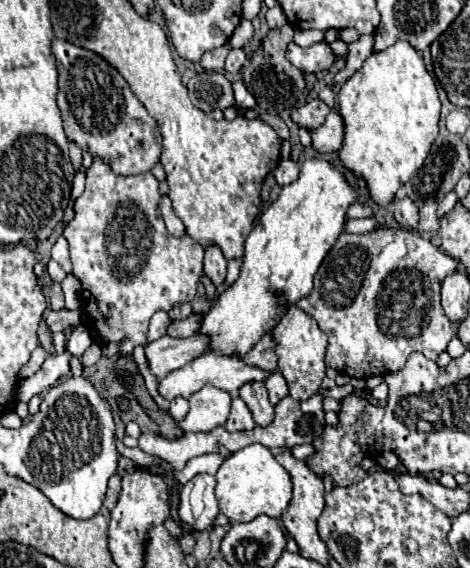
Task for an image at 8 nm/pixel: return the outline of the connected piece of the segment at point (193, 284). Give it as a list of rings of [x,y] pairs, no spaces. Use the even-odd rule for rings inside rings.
[[[94,160],[92,168],[86,172],[86,190],[74,204],[74,218],[64,228],[64,238],[70,244],[72,274],[82,282],[82,310],[86,320],[92,320],[96,338],[102,344],[118,344],[118,354],[128,358],[132,358],[136,346],[148,344],[146,334],[152,314],[158,310],[170,312],[176,304],[192,302],[198,282],[204,276],[204,248],[190,236],[174,238],[168,234],[158,202],[158,180],[150,172],[138,176],[118,176],[108,164]],[[126,200],[130,200],[130,204],[138,204],[138,208],[146,212],[150,228],[158,228],[158,232],[150,232],[150,252],[146,252],[146,264],[128,264],[128,268],[122,260],[114,258],[114,252],[106,256],[106,224],[110,224],[110,216],[118,212],[118,204],[126,204]]]

